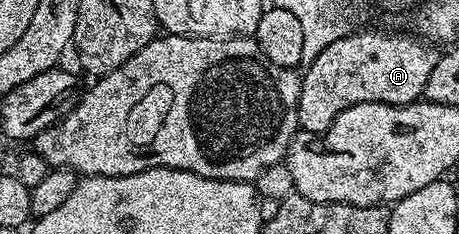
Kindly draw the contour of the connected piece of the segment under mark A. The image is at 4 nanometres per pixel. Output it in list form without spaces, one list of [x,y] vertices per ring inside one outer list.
[[[368,29],[365,33],[349,32],[348,36],[330,43],[314,63],[306,66],[300,78],[300,129],[324,133],[340,112],[355,104],[373,101],[405,106],[421,100],[426,79],[430,79],[430,71],[434,71],[441,50],[416,37],[408,33],[379,33],[376,29]]]

